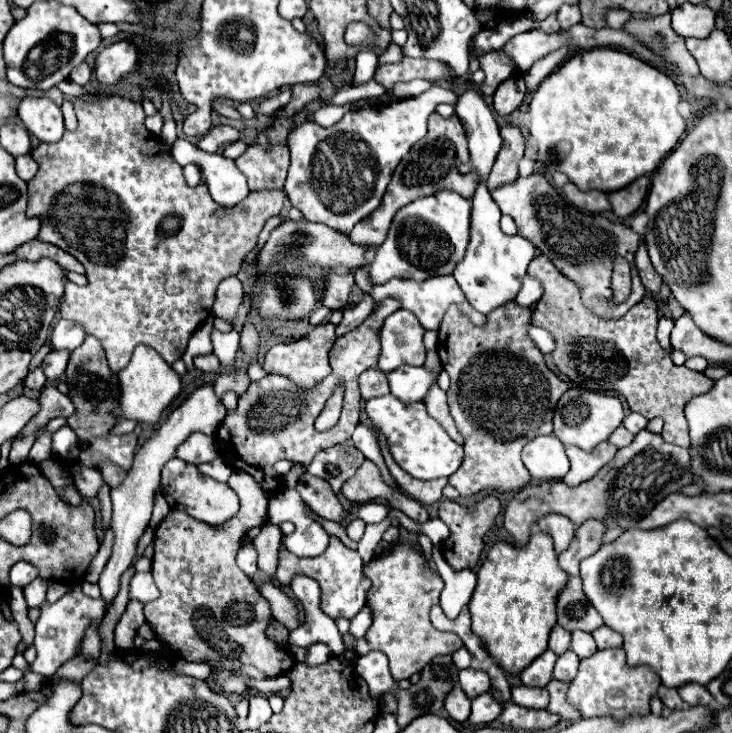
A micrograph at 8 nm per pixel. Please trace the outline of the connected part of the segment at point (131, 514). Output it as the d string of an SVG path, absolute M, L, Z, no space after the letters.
M204 385L204 387L196 389L176 411L170 413L166 423L138 449L138 453L134 455L134 465L128 471L128 477L122 481L122 485L118 489L112 489L112 509L114 511L112 511L110 527L112 527L116 537L114 537L112 557L110 557L110 561L108 561L108 565L102 571L100 581L98 581L100 591L102 591L102 599L108 605L114 599L114 595L118 593L120 575L124 573L124 569L130 567L130 563L134 559L136 541L140 539L140 535L148 527L148 521L150 521L150 515L152 515L152 507L154 507L154 495L160 489L160 471L162 471L164 463L174 457L176 447L192 431L202 431L206 435L214 435L224 417L226 417L226 409L220 403L220 399L214 395L214 389L210 385Z

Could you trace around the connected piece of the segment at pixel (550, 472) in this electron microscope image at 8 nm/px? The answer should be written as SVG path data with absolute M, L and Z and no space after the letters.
M542 435L528 441L522 451L522 459L532 479L538 481L562 479L570 467L564 445L554 435Z

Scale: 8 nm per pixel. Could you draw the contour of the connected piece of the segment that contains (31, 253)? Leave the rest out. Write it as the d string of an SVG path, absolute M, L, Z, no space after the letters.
M32 239L28 243L24 243L20 249L14 251L18 257L24 257L28 261L38 261L42 257L48 257L52 261L56 261L60 267L64 267L66 271L76 271L76 273L84 273L84 267L82 263L72 257L70 253L66 253L64 249L52 245L52 243L44 243L40 239Z

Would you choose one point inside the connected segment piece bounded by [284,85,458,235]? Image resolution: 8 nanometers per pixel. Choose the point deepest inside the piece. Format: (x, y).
(337, 176)

